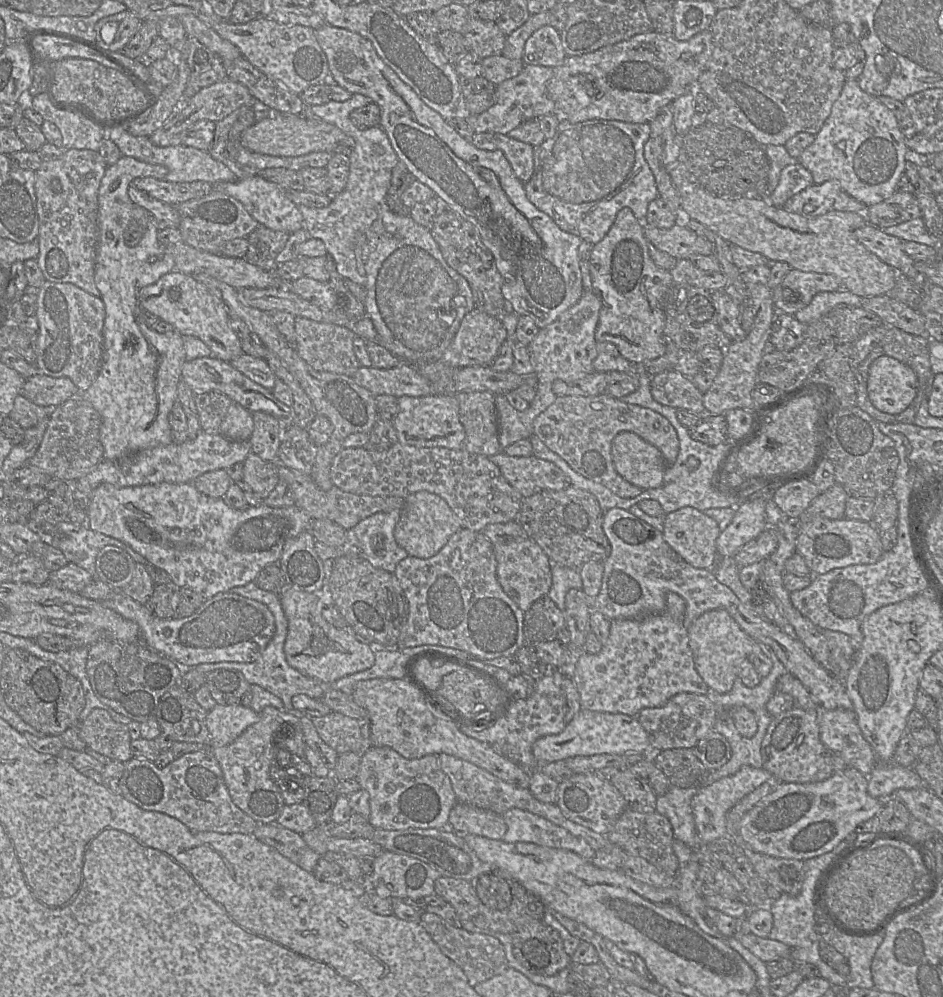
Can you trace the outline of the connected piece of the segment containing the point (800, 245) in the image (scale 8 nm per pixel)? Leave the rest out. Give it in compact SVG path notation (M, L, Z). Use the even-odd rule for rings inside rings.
M698 185L689 193L681 194L681 215L685 219L700 222L730 245L763 255L769 263L786 262L791 269L834 275L840 279L842 288L860 297L885 295L895 285L896 270L867 250L854 235L856 229L867 224L863 212L831 210L816 217L798 215L782 207L776 207L768 199L762 199L756 195L745 195L738 199L723 199L708 193Z

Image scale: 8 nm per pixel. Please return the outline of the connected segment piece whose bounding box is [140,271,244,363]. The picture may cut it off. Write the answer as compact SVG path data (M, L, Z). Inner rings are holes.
M178 271L167 273L154 284L141 290L140 305L143 310L173 325L182 336L195 336L202 340L210 348L211 357L230 363L244 354L241 339L230 328L230 316L221 302L190 275Z

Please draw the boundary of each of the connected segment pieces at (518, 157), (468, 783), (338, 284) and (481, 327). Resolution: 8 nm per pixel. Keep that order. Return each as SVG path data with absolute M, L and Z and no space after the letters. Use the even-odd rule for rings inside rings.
M483 132L475 133L471 143L483 150L501 150L511 164L514 174L523 183L530 180L534 170L534 147L508 135Z
M449 754L437 755L441 770L449 777L457 802L474 805L503 815L511 808L520 808L541 816L554 824L563 827L571 834L582 837L595 850L600 850L610 842L607 836L594 832L576 822L567 819L556 803L544 803L536 799L529 788L510 784L475 764Z
M327 254L325 267L330 274L328 284L336 294L336 309L341 311L351 321L358 321L366 316L364 302L358 300L344 283L344 278L338 273L336 262Z
M474 308L462 319L439 361L455 368L490 366L506 340L508 333L501 318Z

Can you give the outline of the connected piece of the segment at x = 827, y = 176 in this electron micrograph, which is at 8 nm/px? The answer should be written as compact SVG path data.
M846 80L829 117L798 162L812 174L814 184L837 180L841 191L869 207L895 193L898 179L905 170L907 151L893 112L877 97L864 92L858 80Z

